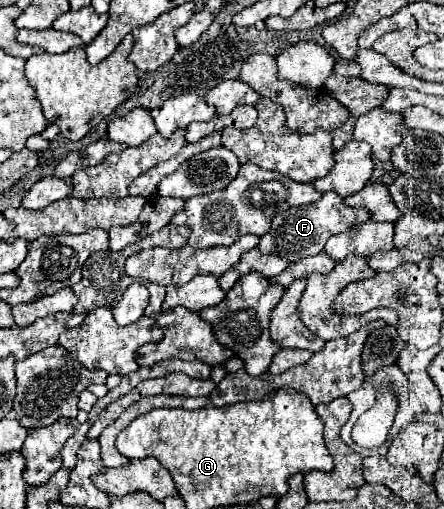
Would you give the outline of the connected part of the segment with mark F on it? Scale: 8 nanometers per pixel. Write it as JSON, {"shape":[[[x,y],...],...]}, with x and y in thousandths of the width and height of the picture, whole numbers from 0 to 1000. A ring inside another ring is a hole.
{"shape":[[[741,375],[727,379],[727,387],[700,403],[682,403],[682,407],[655,407],[651,415],[624,422],[610,434],[610,450],[583,466],[583,481],[579,489],[588,497],[610,497],[610,501],[628,501],[637,509],[646,509],[651,517],[669,517],[678,509],[705,505],[714,497],[727,493],[732,473],[768,454],[786,454],[795,442],[822,438],[831,430],[831,415],[822,411],[791,411],[773,399],[773,391]]]}

